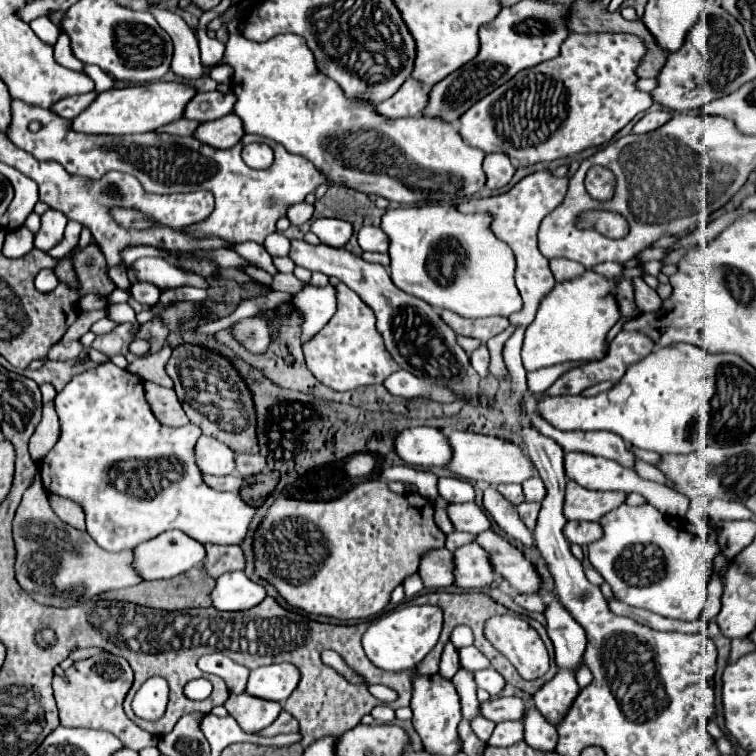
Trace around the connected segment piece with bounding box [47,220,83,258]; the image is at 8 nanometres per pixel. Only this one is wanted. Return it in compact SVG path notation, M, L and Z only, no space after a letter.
M69 220L69 222L67 222L67 228L65 228L65 236L63 236L63 240L61 240L57 246L53 246L47 254L53 256L53 258L63 258L63 256L67 256L67 254L77 246L81 228L83 228L81 224Z

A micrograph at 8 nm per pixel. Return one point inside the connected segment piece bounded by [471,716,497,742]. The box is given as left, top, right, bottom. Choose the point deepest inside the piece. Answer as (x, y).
(483, 728)

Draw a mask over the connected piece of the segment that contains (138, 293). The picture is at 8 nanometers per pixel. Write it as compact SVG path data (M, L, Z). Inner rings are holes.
M136 282L130 288L132 297L147 306L155 305L160 297L160 290L153 284Z

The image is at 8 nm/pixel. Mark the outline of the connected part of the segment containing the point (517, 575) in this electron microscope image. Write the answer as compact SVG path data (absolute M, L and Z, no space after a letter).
M487 530L477 536L477 544L481 544L489 554L497 574L501 574L519 594L537 594L543 580L535 566L527 560L527 556L515 548L507 538L499 536L493 530Z

